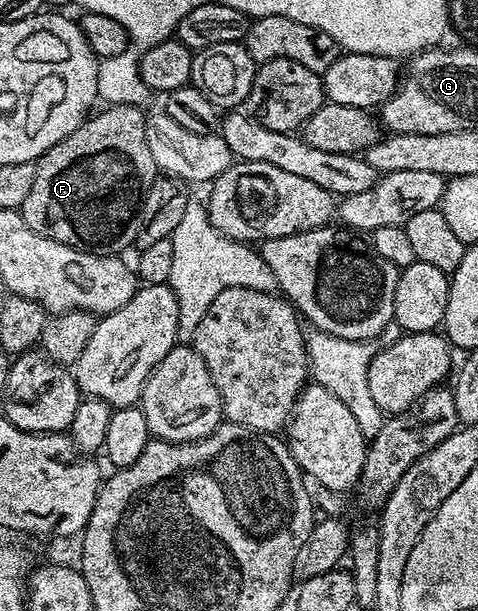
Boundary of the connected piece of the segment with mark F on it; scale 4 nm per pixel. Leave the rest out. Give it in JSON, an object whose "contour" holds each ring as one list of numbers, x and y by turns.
{"contour":[[131,101,116,103,119,103,116,107,96,110,83,120,80,127,73,129,69,137,57,141,57,145,53,145,53,149,49,149,35,163,33,189,30,190,29,197,25,197,21,208,29,230,52,238,62,245,69,246,69,241,73,241,73,247,78,243,91,243,95,247,101,247,101,255,118,256,127,246,130,248,134,244,137,230,135,222,147,198,147,192,156,181,157,168,153,153,149,153,149,145,145,141,145,111,134,107,131,104,134,102]]}

